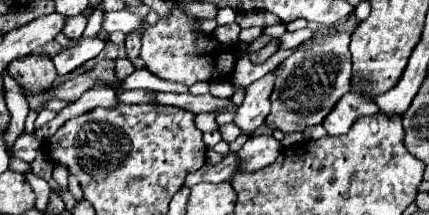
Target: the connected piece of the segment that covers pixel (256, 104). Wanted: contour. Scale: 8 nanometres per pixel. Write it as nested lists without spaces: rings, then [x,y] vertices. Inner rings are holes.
[[[268,72],[260,80],[246,88],[246,98],[236,112],[234,124],[240,126],[244,134],[252,134],[270,114],[270,92],[274,88],[274,72]]]

